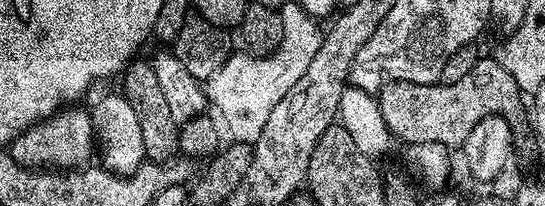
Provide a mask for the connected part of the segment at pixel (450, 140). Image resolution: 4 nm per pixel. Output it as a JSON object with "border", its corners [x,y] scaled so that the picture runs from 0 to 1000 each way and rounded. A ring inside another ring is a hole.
{"border":[[[877,286],[850,383],[835,383],[826,413],[721,393],[703,417],[695,456],[703,578],[727,660],[730,646],[750,704],[806,694],[818,714],[851,709],[857,655],[864,655],[864,617],[872,617],[879,578],[897,558],[947,578],[956,549],[956,471],[960,437],[912,286]]]}

